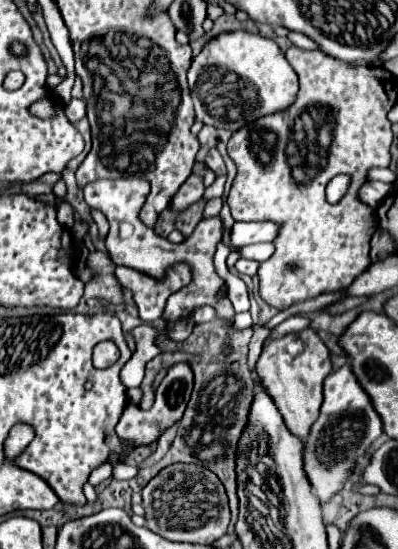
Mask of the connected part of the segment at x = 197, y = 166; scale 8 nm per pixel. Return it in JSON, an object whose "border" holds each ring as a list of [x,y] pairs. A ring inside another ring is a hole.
{"border":[[[196,161],[192,170],[199,171],[206,187],[210,186],[216,179],[215,173],[205,163]]]}

